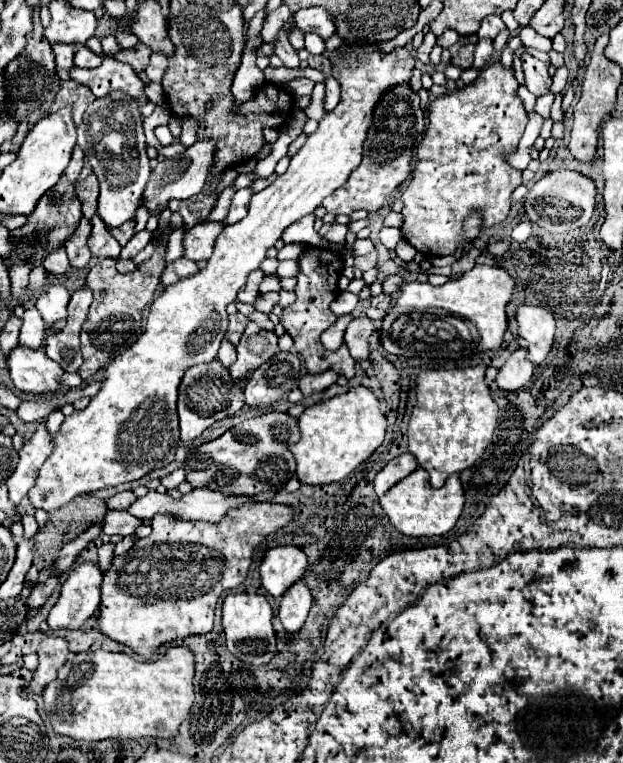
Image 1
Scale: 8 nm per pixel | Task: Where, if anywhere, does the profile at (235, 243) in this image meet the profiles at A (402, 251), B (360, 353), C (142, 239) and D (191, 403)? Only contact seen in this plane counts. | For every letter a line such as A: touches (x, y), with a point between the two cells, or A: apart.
A: apart
B: apart
C: apart
D: touches (177, 395)

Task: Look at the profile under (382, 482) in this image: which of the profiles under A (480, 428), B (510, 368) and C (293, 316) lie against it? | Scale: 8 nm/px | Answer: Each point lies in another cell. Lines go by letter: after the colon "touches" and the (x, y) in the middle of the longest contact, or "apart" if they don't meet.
A: touches (414, 457)
B: apart
C: apart

